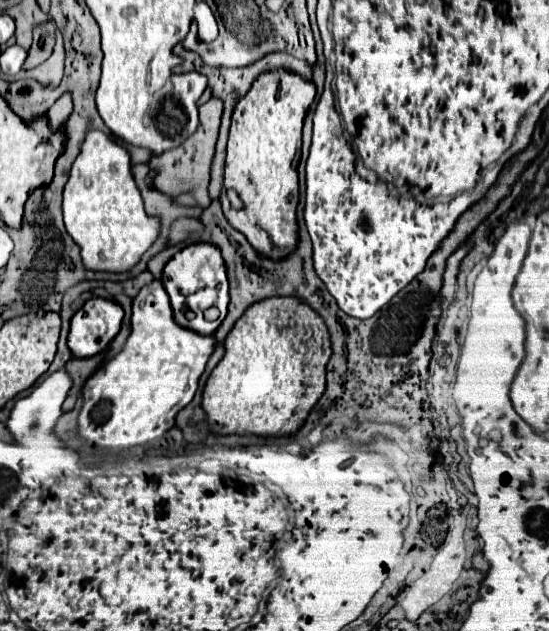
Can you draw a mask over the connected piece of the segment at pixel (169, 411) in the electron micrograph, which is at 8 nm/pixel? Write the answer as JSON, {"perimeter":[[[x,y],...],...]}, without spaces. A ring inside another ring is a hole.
{"perimeter":[[[161,281],[145,285],[133,299],[131,335],[125,347],[83,387],[83,407],[77,419],[79,437],[105,451],[123,451],[159,439],[175,425],[175,415],[191,403],[213,347],[215,337],[201,337],[173,321],[169,295]]]}

